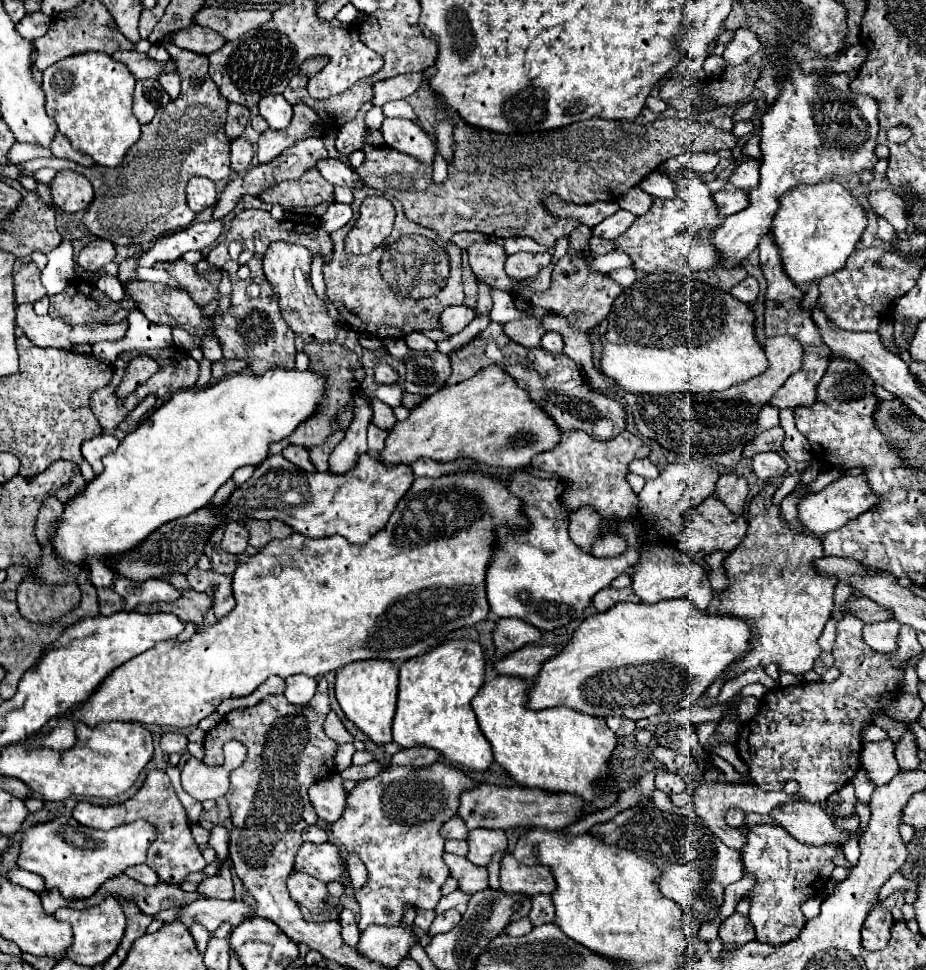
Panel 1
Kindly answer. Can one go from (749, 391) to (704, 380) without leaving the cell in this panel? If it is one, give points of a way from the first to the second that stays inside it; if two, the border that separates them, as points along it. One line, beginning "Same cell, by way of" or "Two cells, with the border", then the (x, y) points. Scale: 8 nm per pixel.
Two cells, with the border (626, 391), (632, 394), (701, 394), (721, 392), (731, 388), (734, 384), (747, 382), (766, 370), (768, 359), (764, 354), (763, 346)

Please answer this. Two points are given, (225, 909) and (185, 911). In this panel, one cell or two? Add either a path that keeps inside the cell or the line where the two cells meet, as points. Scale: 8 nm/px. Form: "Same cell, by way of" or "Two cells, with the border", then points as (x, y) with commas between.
Same cell, by way of (205, 906)

